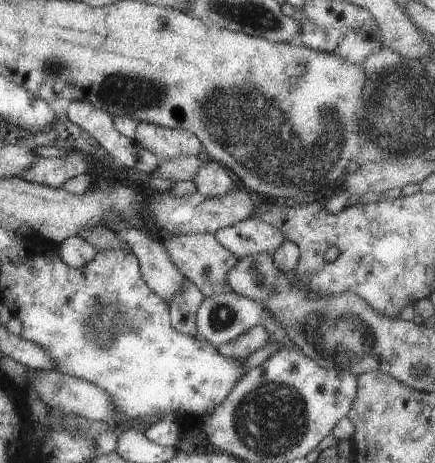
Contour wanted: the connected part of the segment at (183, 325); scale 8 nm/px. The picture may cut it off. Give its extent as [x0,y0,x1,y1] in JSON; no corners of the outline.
[168,281,204,336]

